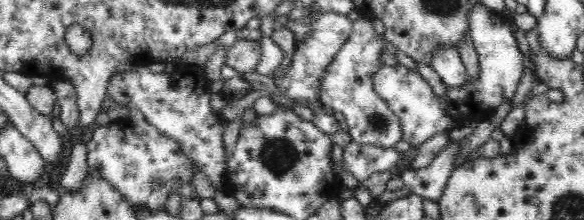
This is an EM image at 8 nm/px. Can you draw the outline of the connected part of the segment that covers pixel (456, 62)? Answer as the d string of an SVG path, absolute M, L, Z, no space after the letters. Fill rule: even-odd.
M439 47L433 55L432 67L441 77L445 86L462 87L467 79L460 51L457 51L455 47Z

